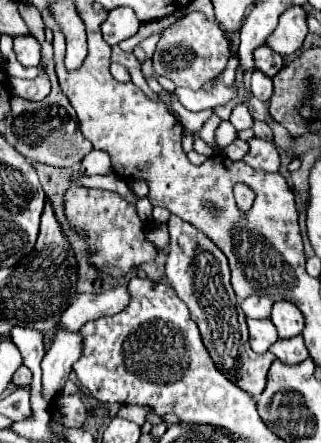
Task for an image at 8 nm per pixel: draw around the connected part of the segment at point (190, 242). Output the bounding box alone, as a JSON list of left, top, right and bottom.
[166,216,274,398]

